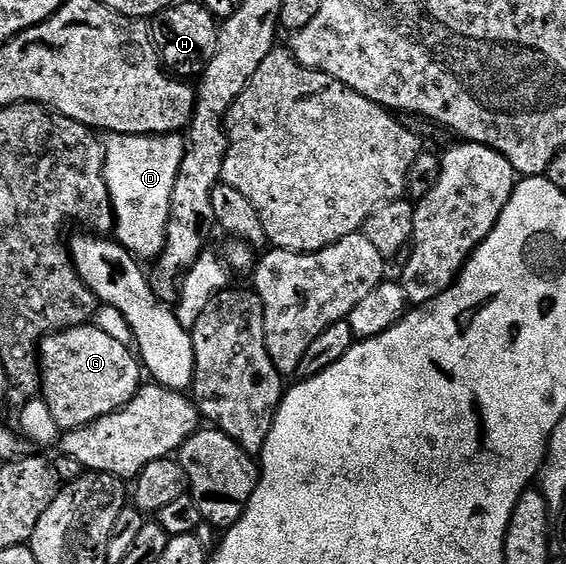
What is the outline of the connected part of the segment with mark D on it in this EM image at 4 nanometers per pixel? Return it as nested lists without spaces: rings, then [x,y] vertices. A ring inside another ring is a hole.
[[[112,134],[105,142],[105,184],[115,214],[114,237],[132,256],[158,259],[163,252],[177,168],[187,147],[184,135]]]

